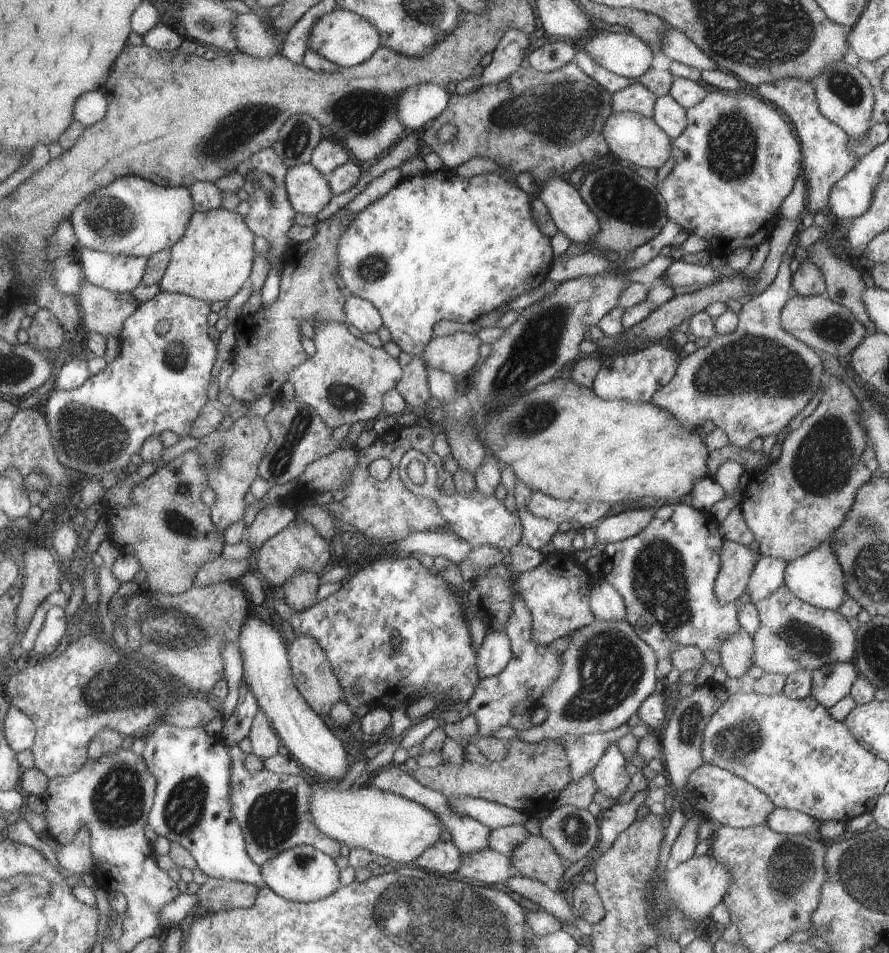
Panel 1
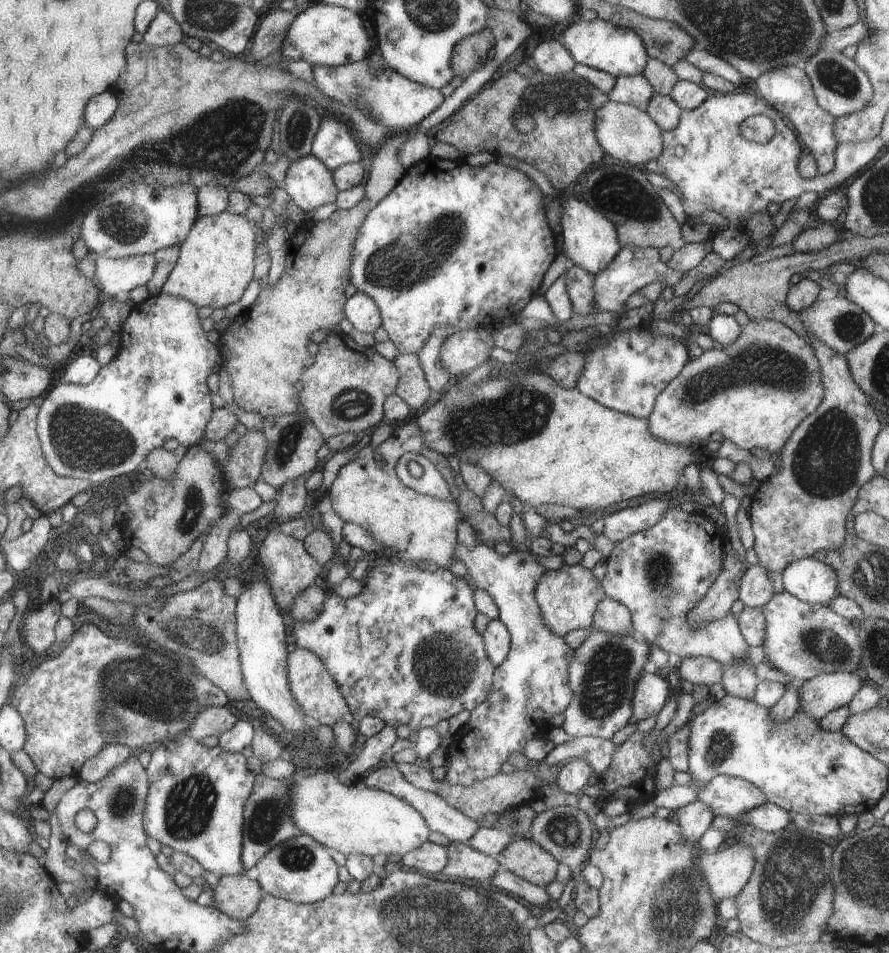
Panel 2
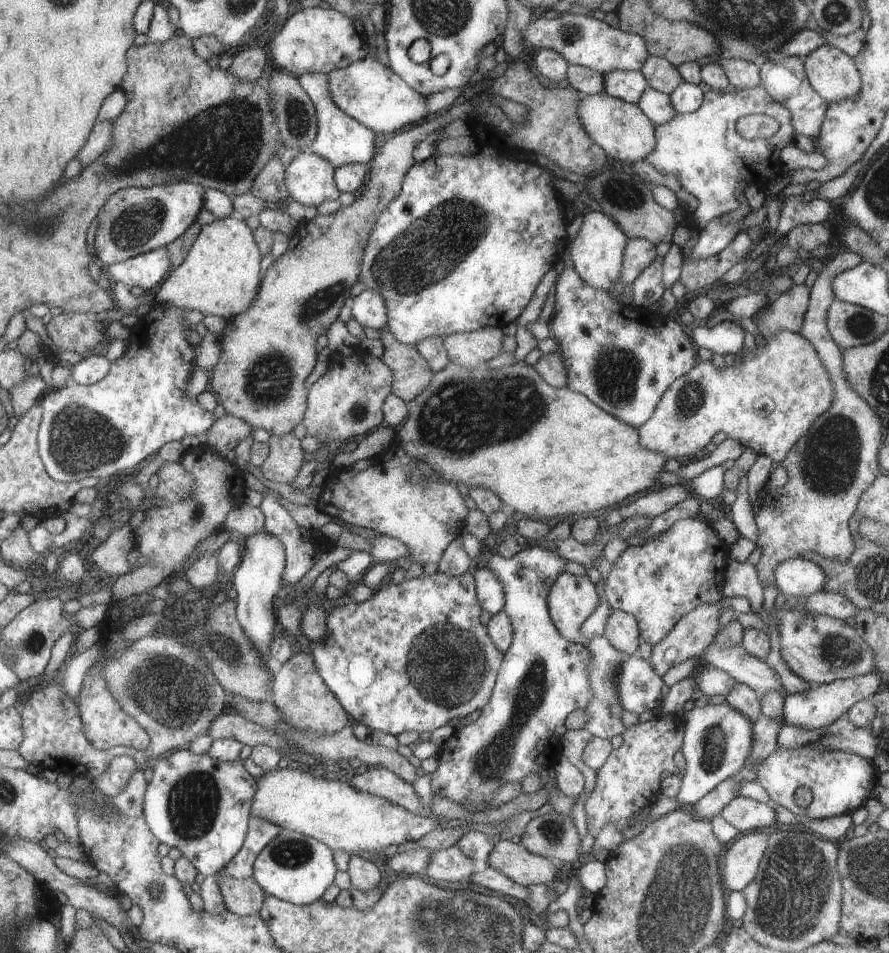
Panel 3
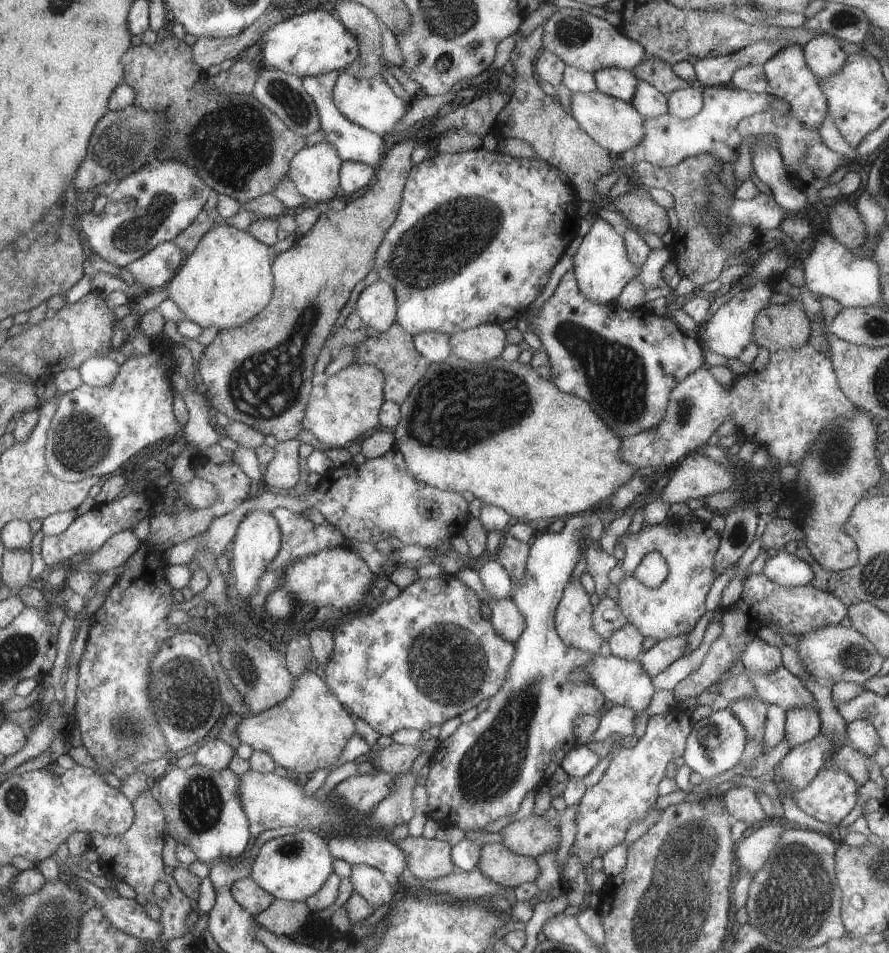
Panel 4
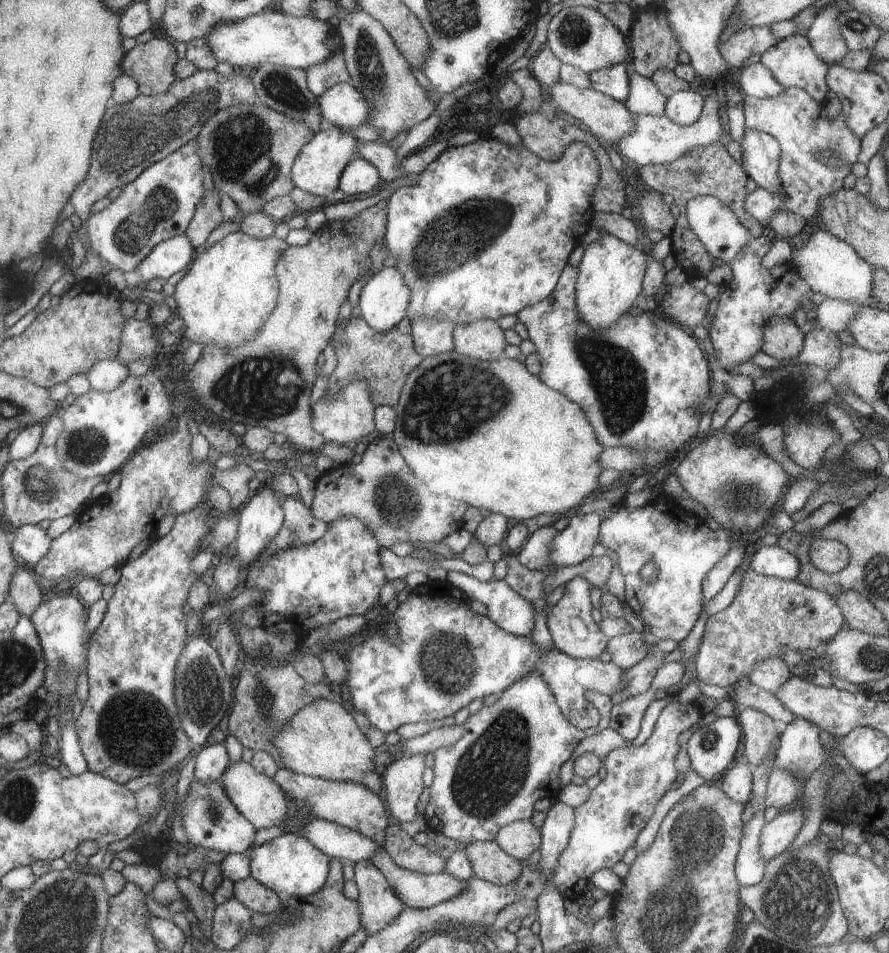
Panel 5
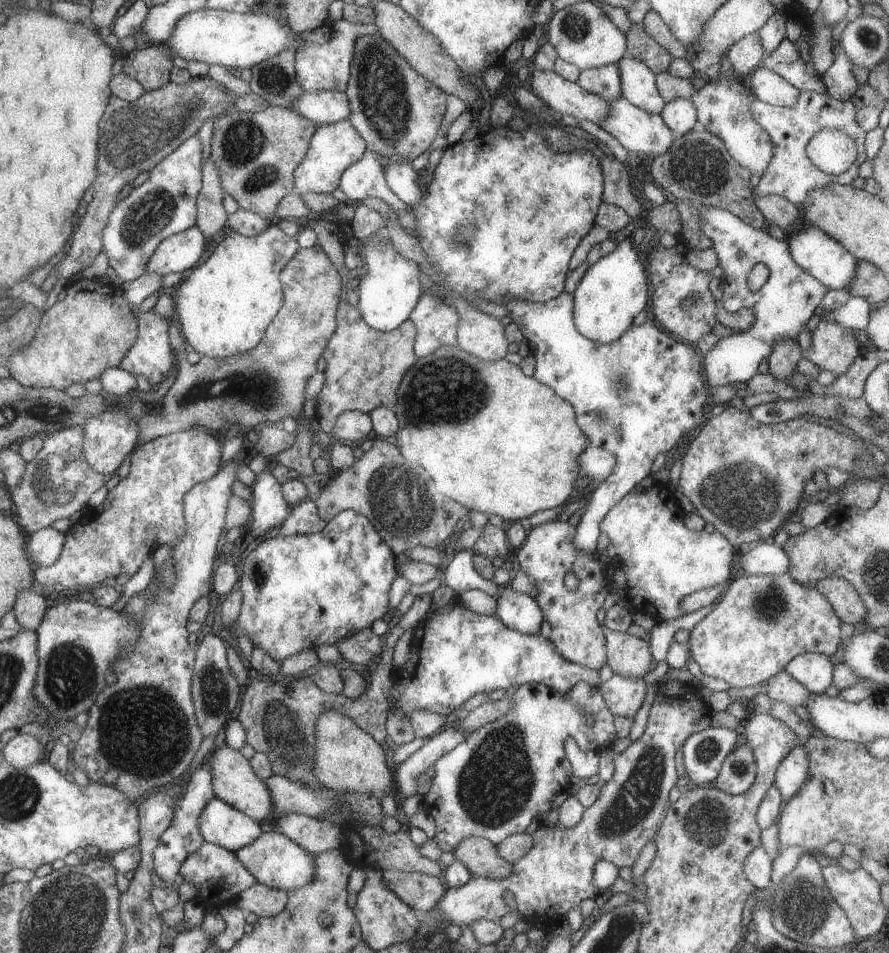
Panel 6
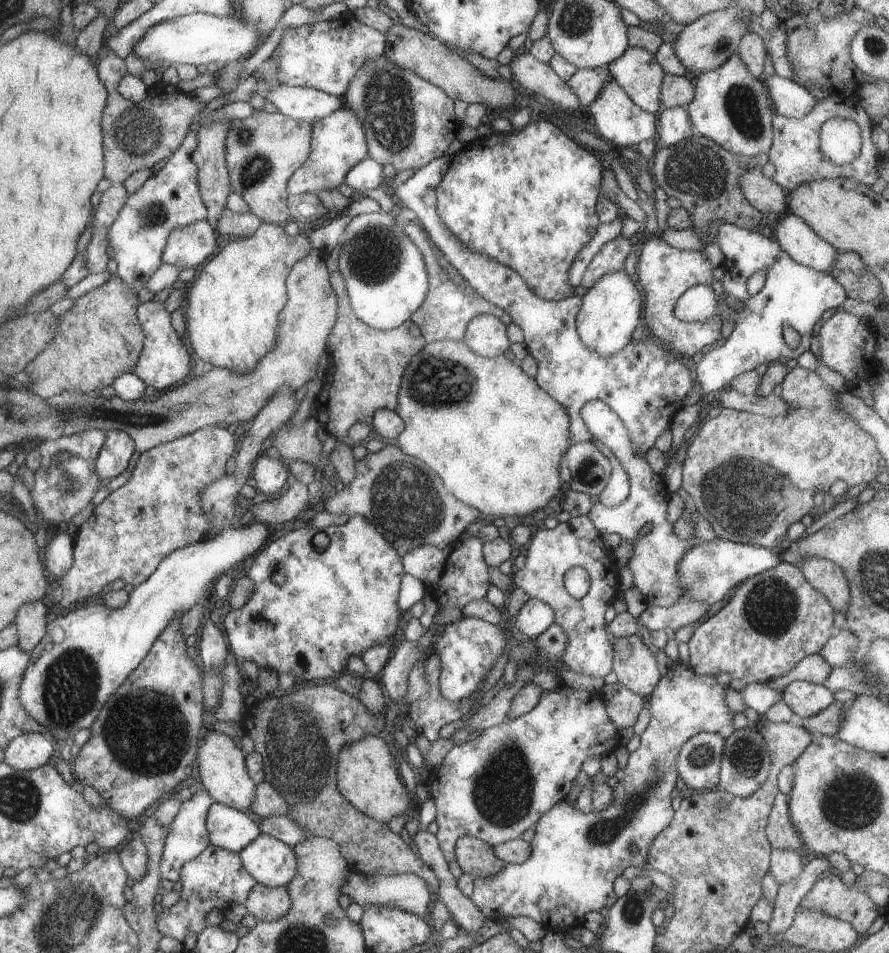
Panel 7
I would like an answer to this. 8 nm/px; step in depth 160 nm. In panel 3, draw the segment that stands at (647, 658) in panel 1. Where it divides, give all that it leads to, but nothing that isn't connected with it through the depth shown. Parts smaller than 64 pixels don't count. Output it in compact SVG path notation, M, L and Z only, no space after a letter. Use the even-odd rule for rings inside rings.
M594 637L586 646L590 654L593 655L591 664L590 680L592 681L593 699L584 709L590 715L590 720L585 725L585 729L595 737L611 739L617 734L623 735L626 727L622 723L621 716L624 710L621 707L620 697L617 695L616 685L613 684L613 676L617 674L618 668L625 662L628 655L614 648L613 643L606 637Z

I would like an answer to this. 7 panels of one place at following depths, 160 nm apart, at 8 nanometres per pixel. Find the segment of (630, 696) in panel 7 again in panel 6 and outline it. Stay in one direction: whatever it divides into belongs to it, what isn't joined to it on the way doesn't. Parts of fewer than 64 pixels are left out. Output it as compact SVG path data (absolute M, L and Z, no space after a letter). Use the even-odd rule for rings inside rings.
M616 673L600 684L599 691L615 717L629 719L634 718L636 712L642 708L647 693L643 678L630 679Z

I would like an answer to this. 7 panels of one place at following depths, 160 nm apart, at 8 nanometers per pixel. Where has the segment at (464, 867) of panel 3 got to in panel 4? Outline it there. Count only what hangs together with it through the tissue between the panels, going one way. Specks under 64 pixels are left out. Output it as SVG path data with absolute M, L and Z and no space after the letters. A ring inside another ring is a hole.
M408 835L406 838L394 839L393 843L408 856L408 870L417 879L431 881L457 870L453 854L450 854L453 848L441 837L425 839L423 836Z

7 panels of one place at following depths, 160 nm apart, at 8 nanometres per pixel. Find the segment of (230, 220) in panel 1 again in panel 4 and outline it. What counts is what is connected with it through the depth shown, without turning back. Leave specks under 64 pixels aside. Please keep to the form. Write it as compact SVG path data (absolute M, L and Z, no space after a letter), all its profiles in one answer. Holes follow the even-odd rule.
M216 225L202 237L200 246L193 254L189 254L189 258L166 285L168 296L184 312L185 319L196 322L202 328L216 326L222 330L244 326L260 315L272 300L274 277L271 266L277 256L277 249L273 245L264 244L249 232Z

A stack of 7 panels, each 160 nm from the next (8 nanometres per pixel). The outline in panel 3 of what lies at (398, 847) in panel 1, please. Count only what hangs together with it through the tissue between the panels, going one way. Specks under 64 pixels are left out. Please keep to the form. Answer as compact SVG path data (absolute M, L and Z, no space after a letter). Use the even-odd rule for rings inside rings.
M291 767L278 768L275 771L264 773L264 776L257 779L257 792L253 796L250 816L270 821L287 831L296 831L314 837L329 845L331 849L339 852L343 850L350 855L358 855L362 850L381 853L391 844L399 845L406 841L421 839L422 836L428 835L430 831L442 825L432 817L410 812L409 809L402 808L402 805L394 804L393 801L360 792L348 783L339 780L325 780L324 777L315 778L306 771Z

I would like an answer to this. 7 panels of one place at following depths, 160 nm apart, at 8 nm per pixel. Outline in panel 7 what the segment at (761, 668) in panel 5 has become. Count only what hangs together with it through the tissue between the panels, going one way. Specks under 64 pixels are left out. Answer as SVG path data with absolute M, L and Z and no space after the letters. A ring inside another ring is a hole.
M794 681L783 688L781 700L789 705L790 713L798 714L805 720L824 711L836 698L824 685Z

